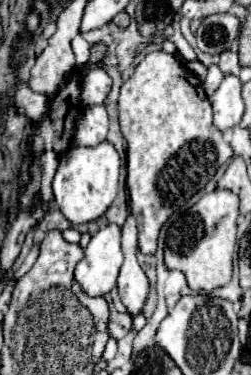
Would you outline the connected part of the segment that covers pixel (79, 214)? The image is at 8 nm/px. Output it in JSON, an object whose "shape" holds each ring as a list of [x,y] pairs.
{"shape":[[[101,142],[93,148],[71,148],[59,162],[53,194],[55,204],[71,224],[83,224],[97,220],[115,200],[119,182],[119,154],[109,142]]]}

